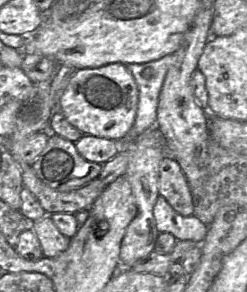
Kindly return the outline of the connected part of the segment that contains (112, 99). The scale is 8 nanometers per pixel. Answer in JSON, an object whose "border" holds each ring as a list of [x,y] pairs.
{"border":[[[111,63],[99,68],[78,69],[62,94],[60,111],[84,135],[122,141],[135,122],[138,100],[136,81],[126,65]]]}

